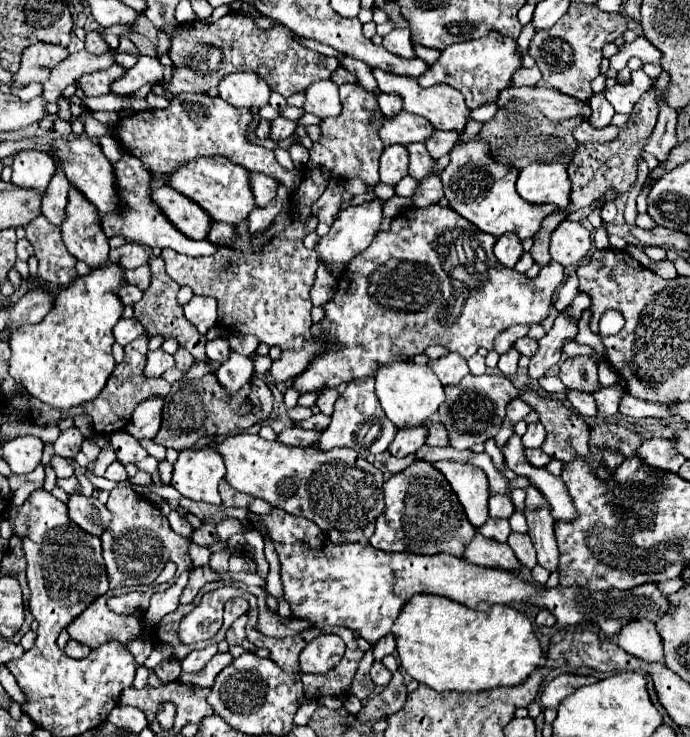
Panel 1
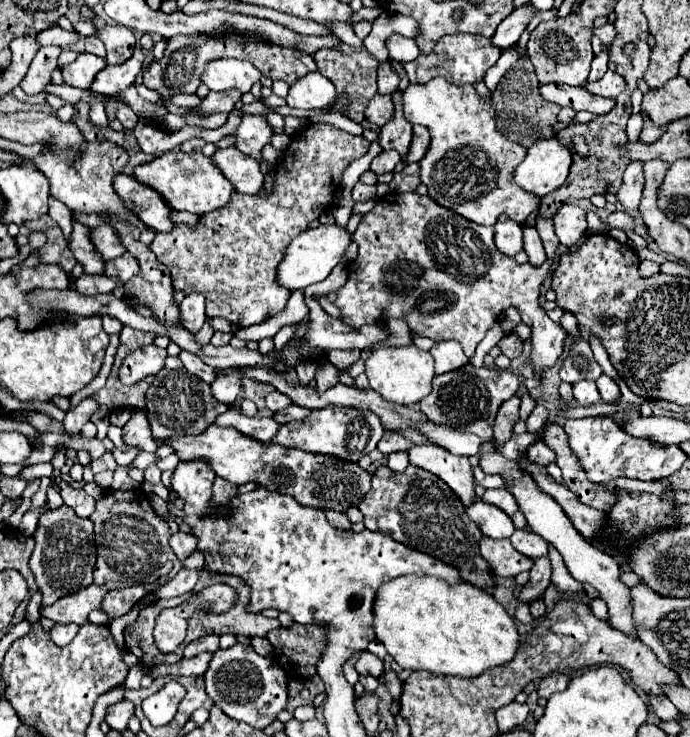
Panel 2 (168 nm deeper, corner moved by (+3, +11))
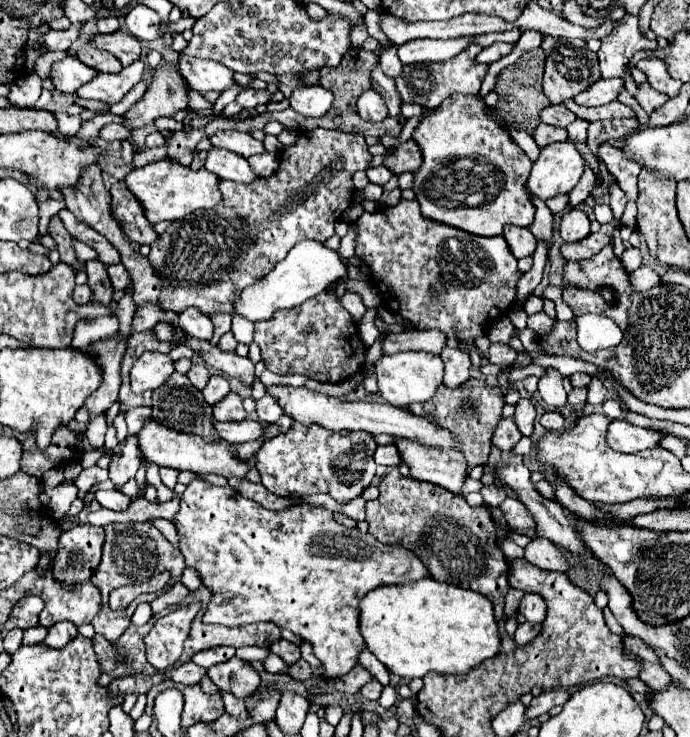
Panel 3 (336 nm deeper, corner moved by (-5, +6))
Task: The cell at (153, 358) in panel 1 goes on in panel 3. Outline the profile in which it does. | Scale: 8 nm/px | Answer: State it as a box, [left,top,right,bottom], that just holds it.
[130,351,174,393]

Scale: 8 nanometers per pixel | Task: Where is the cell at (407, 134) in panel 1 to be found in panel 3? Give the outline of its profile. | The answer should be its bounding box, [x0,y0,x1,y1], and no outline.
[356,89,388,121]

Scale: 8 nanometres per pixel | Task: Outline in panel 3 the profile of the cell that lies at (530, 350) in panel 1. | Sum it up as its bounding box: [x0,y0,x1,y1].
[488,343,516,367]

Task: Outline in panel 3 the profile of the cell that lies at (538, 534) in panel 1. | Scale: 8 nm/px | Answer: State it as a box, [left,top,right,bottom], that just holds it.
[518,593,546,623]

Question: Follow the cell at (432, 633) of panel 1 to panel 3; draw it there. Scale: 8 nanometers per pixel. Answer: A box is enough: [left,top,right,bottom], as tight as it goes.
[360,577,500,679]

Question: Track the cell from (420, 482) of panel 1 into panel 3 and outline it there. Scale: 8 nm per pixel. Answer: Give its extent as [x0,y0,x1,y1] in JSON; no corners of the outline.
[366,469,508,621]

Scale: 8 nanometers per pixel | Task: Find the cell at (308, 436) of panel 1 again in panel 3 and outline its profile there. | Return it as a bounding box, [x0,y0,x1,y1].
[214,421,264,443]

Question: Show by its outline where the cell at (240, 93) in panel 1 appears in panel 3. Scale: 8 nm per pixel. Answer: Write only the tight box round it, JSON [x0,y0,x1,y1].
[176,55,234,93]

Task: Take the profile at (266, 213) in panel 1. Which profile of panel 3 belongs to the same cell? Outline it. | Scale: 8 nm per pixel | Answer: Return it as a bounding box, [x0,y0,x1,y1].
[208,131,264,157]

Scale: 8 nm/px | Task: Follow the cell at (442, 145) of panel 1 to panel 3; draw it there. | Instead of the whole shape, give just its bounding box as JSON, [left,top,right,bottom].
[384,139,422,173]

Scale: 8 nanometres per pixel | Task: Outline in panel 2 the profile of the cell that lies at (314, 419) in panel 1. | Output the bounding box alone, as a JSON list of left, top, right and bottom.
[274,406,312,424]

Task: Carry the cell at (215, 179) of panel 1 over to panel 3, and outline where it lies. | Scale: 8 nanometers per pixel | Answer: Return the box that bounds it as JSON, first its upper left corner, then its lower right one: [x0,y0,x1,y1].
[126,161,220,223]

